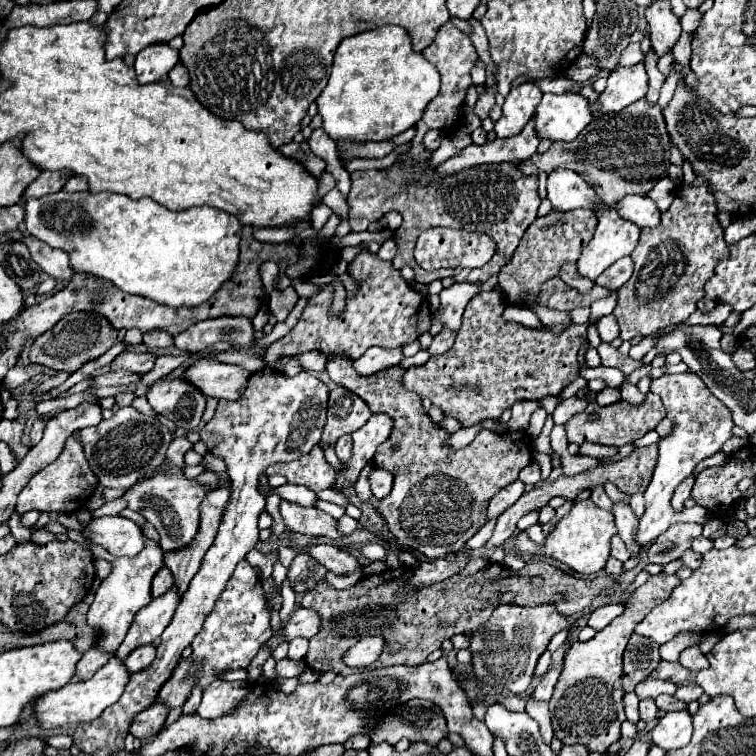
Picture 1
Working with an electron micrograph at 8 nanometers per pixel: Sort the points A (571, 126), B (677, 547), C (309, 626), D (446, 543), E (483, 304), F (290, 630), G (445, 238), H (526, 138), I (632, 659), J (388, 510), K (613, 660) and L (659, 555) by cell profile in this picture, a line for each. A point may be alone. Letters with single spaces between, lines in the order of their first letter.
A
B L
C F
D J
E
G
H
I
K

